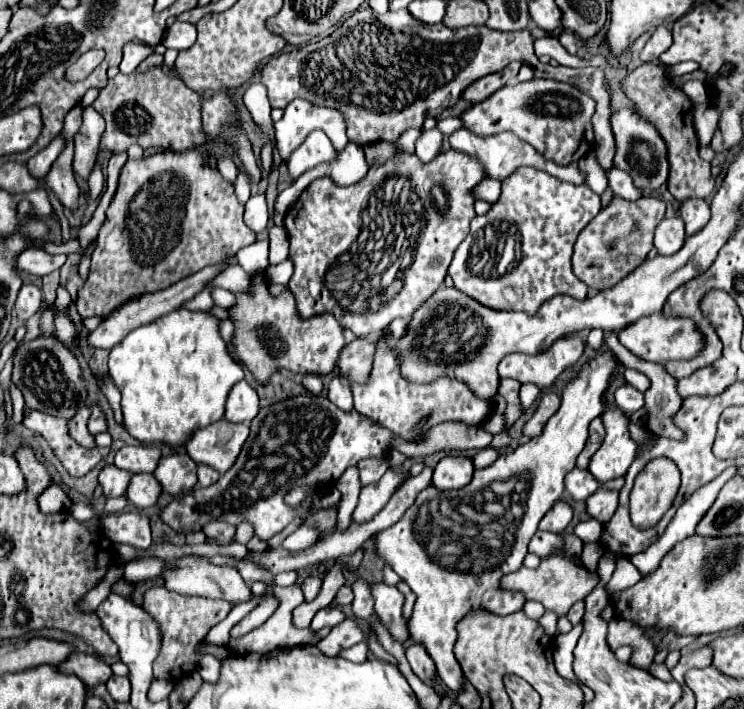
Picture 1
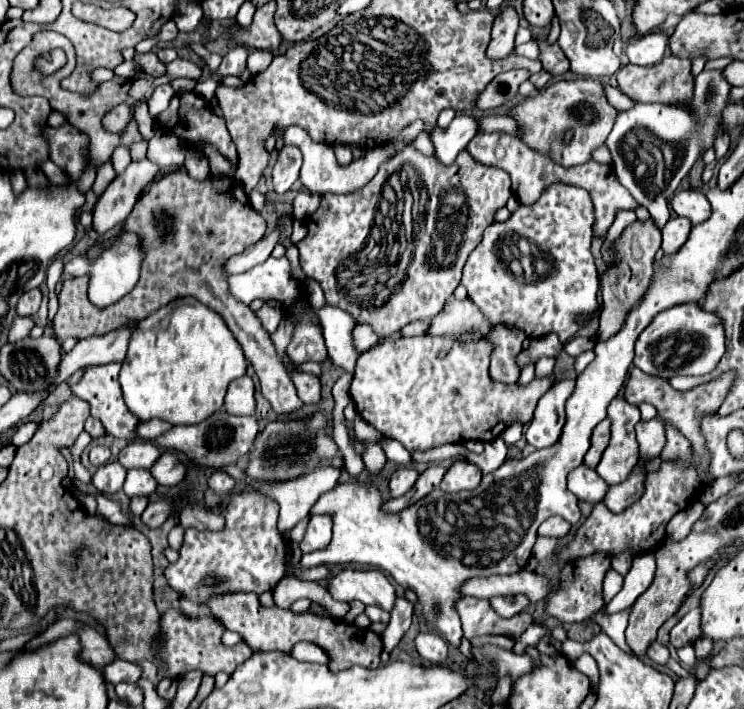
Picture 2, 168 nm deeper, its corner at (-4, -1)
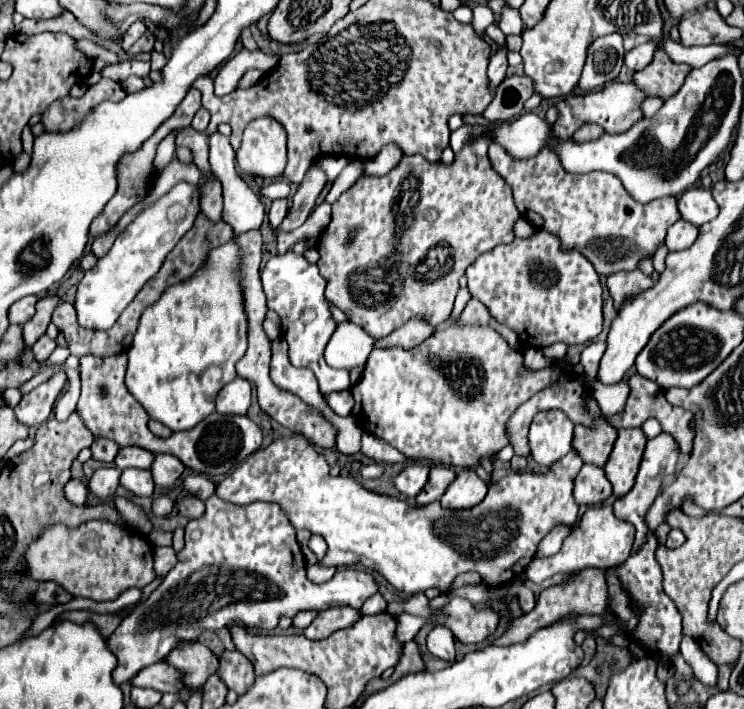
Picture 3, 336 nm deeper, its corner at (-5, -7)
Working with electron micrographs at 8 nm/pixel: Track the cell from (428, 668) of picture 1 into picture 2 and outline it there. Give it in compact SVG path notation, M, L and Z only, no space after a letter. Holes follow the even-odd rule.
M422 632L416 636L416 650L428 664L442 664L448 658L448 644L436 632Z

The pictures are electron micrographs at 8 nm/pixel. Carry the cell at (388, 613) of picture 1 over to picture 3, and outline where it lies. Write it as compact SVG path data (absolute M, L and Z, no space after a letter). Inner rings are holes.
M211 496L205 500L205 512L201 518L189 520L185 526L185 548L177 552L177 564L171 568L161 586L137 606L131 616L127 616L113 636L107 638L111 652L117 656L119 666L113 672L115 684L129 682L137 676L139 670L161 662L169 656L177 644L197 642L199 636L207 632L217 632L229 628L231 624L243 624L245 628L277 628L283 616L293 618L301 610L327 610L335 606L351 606L359 610L363 602L377 592L377 584L371 574L357 568L339 568L337 574L323 584L315 584L305 574L305 556L295 536L295 528L289 526L289 520L269 502L251 502L247 506L237 506Z

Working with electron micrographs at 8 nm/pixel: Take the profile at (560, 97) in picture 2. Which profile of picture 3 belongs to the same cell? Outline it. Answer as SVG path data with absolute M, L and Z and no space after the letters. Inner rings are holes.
M613 82L597 92L589 92L583 96L569 96L567 100L561 100L557 104L559 120L553 126L555 136L563 138L563 140L571 138L583 124L597 124L607 134L627 132L633 124L637 124L637 120L643 118L643 112L641 112L643 100L645 100L645 94L633 82Z

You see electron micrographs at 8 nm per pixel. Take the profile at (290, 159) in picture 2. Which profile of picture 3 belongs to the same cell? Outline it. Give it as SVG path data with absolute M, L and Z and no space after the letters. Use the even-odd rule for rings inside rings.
M283 198L283 200L273 200L273 206L271 206L271 210L269 210L271 228L277 228L277 226L283 222L285 214L287 214L287 200L285 200L285 198Z

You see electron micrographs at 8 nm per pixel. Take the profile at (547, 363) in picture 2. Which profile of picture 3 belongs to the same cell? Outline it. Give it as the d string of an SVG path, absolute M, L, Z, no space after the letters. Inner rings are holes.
M555 342L555 344L547 346L547 348L543 348L543 354L547 358L551 358L551 360L559 360L559 358L563 358L567 354L567 348L569 346L565 342Z

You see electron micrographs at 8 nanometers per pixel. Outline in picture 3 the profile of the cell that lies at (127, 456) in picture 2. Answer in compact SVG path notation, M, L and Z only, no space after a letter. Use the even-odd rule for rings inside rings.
M129 446L129 448L121 448L117 458L115 458L115 466L117 468L149 468L153 464L153 452L139 448L139 446Z

